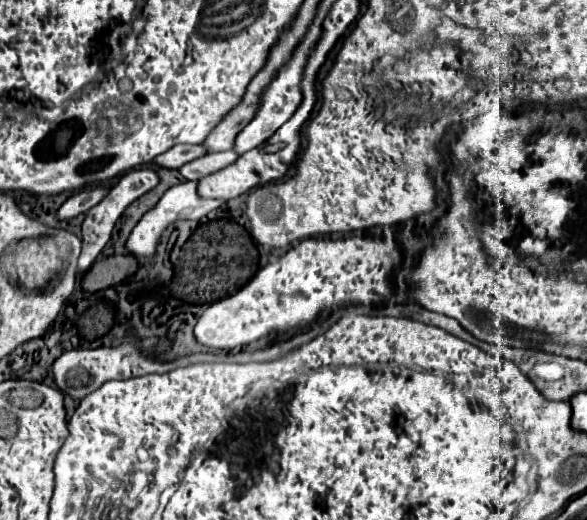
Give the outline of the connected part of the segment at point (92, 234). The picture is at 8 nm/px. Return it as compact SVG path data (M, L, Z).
M147 168L147 170L131 170L129 174L125 174L125 176L109 190L109 194L107 194L97 206L93 206L93 208L87 212L87 216L85 216L85 220L83 220L83 226L81 226L81 228L83 228L83 250L81 250L81 256L79 256L79 262L77 262L77 268L79 268L81 274L85 274L85 272L91 268L91 264L95 262L95 258L99 256L99 252L103 250L103 246L109 242L111 232L113 232L113 226L115 226L117 218L123 214L123 210L125 210L133 200L137 200L139 196L143 196L145 192L149 192L151 188L155 188L157 182L159 182L159 176L157 176L155 170L151 170L151 168Z

